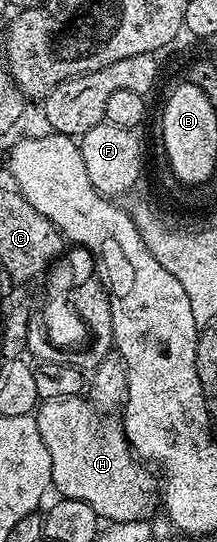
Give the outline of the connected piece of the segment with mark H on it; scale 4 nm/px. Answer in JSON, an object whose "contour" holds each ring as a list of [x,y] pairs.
{"contour":[[[79,395],[76,397],[61,397],[60,399],[48,399],[42,401],[36,410],[36,420],[40,427],[40,439],[44,439],[44,447],[48,447],[48,455],[52,459],[52,471],[50,472],[50,479],[53,488],[59,489],[59,494],[62,497],[68,499],[80,499],[80,503],[88,503],[88,507],[92,507],[92,511],[96,511],[96,515],[103,522],[115,522],[115,521],[145,521],[152,518],[154,508],[159,508],[160,505],[160,481],[157,476],[154,477],[149,473],[147,466],[143,464],[141,460],[136,456],[133,449],[130,448],[130,444],[126,442],[126,435],[122,431],[122,426],[117,420],[114,421],[101,421],[99,410],[95,409],[90,404],[89,400],[85,396]]]}

